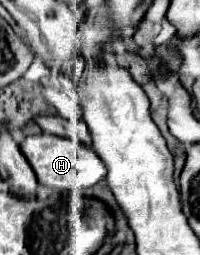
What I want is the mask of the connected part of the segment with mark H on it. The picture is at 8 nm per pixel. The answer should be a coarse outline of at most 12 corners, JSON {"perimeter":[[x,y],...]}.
{"perimeter":[[52,134],[20,150],[40,184],[62,192],[104,180],[90,146]]}

